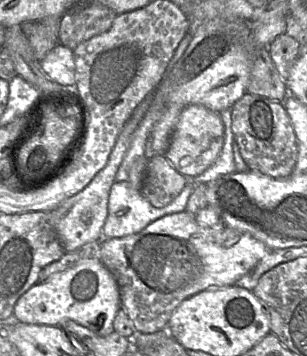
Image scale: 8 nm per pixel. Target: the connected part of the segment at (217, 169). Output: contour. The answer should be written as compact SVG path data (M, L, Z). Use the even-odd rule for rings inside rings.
M231 108L223 110L220 116L224 125L224 143L221 153L208 169L199 176L192 178L191 182L195 185L206 184L221 176L236 172L232 151L234 135L232 131Z

